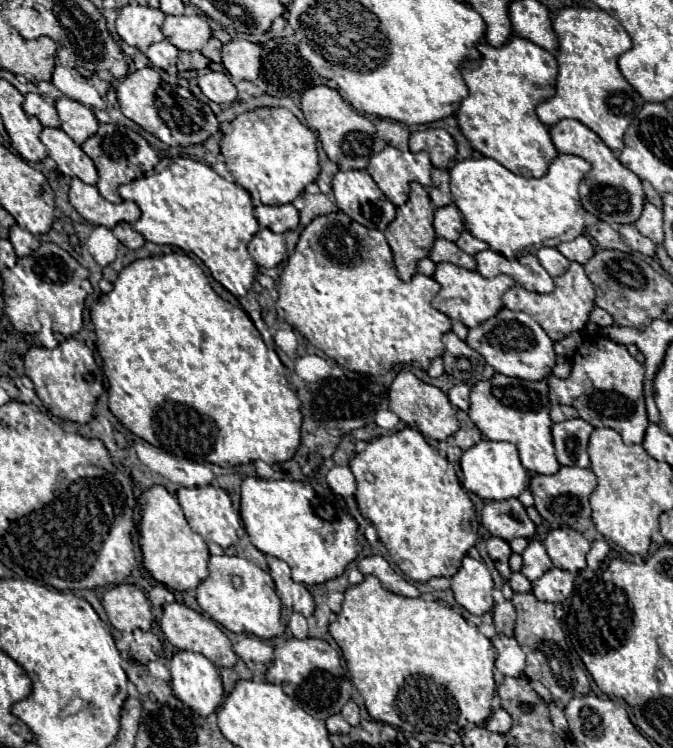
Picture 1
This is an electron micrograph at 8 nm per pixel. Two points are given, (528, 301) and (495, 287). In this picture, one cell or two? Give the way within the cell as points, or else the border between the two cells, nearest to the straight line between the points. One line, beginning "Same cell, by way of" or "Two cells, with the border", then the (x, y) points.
Two cells, with the border (505, 307), (502, 300), (503, 295), (510, 288), (513, 288), (515, 286), (515, 283)

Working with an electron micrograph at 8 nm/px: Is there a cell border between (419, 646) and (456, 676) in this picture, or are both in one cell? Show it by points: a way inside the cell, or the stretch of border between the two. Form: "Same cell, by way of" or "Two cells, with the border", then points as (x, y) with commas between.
Same cell, by way of (451, 675)

